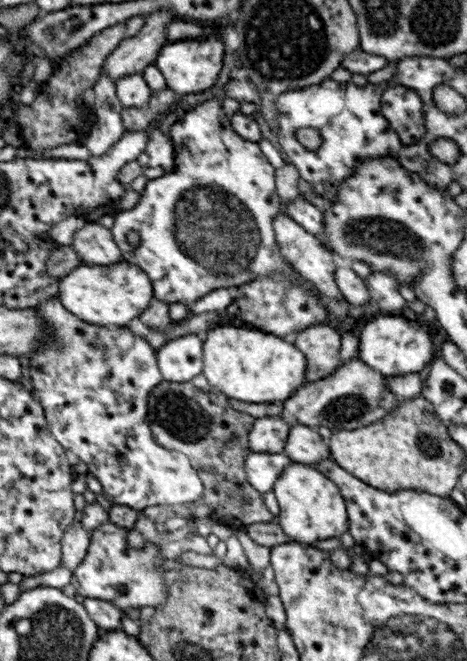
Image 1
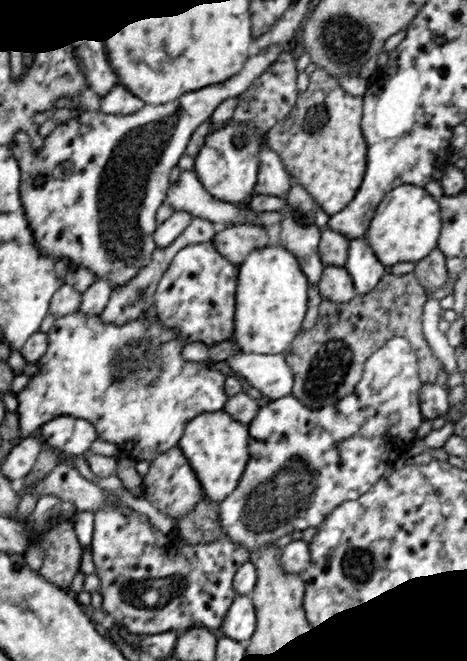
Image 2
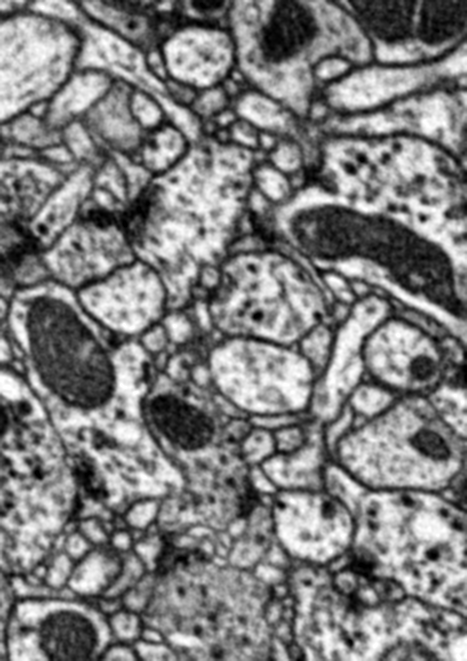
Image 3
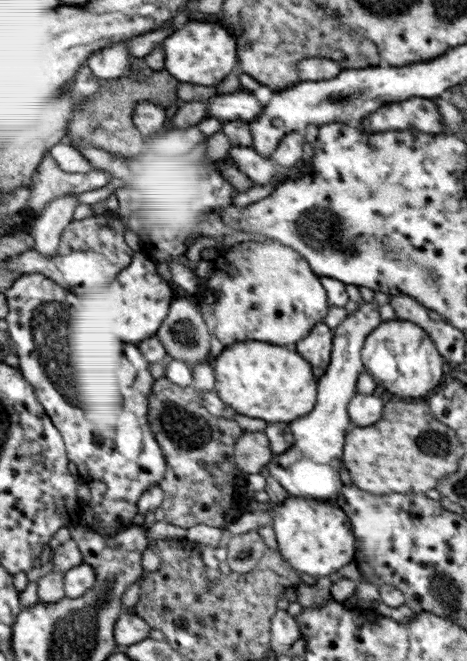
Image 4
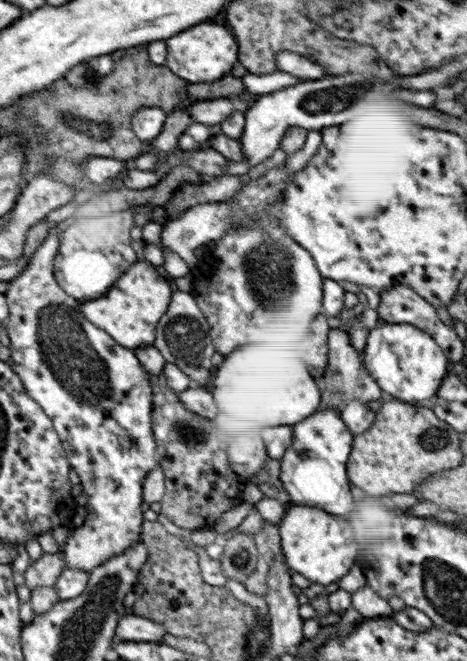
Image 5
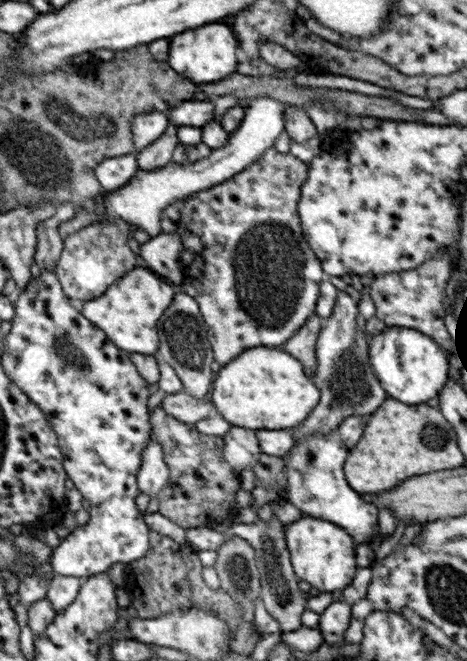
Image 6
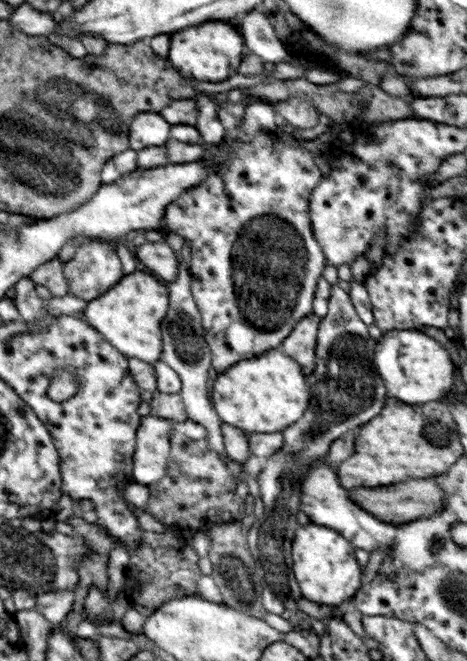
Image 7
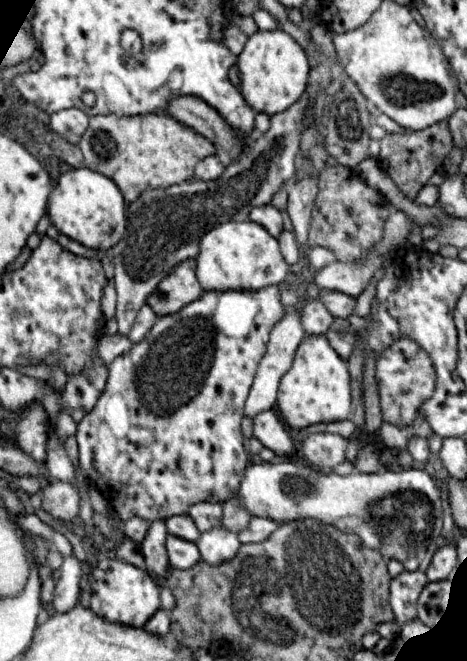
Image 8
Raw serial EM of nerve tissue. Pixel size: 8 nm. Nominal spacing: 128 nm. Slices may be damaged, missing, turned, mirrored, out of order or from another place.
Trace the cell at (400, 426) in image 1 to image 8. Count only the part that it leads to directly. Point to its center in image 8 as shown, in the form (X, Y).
(164, 152)

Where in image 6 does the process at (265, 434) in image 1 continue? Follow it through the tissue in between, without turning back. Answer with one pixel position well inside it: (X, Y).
(241, 448)

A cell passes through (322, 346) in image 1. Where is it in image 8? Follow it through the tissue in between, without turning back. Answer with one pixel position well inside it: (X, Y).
(180, 286)

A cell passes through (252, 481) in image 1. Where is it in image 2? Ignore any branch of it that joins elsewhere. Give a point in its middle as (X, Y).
(366, 269)

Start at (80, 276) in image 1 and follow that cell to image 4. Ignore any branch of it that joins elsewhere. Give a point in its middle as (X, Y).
(133, 307)

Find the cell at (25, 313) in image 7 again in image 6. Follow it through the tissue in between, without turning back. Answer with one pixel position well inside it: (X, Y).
(12, 236)

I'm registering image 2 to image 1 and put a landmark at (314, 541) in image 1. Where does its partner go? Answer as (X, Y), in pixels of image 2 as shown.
(429, 219)

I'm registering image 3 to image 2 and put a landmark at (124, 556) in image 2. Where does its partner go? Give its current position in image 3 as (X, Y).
(27, 188)

